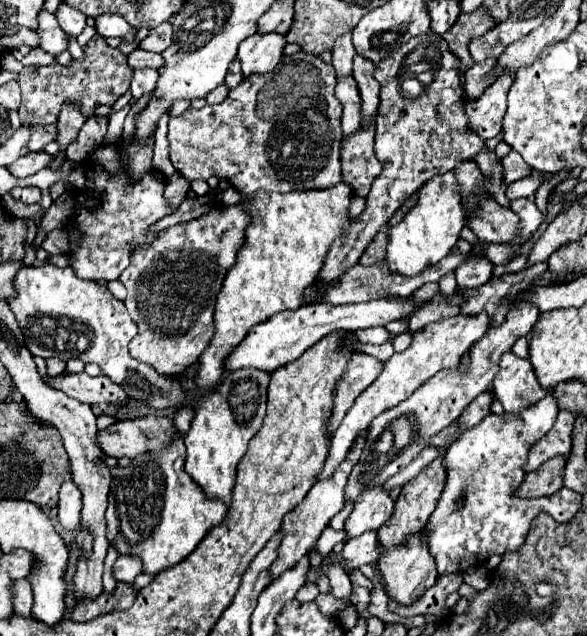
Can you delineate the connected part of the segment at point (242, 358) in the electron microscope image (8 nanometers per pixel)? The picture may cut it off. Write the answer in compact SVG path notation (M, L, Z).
M412 297L406 299L374 299L366 303L352 303L352 305L300 305L296 311L282 311L264 323L254 325L242 343L238 343L230 355L224 361L226 371L236 371L242 367L254 367L262 371L276 371L278 367L292 363L298 359L308 347L318 343L324 335L330 335L334 331L356 331L376 325L386 325L388 321L396 321L402 315L412 315L416 311L416 305Z

